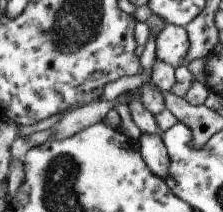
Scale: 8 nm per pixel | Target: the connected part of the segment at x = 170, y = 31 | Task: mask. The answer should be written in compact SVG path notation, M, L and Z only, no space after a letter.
M165 24L155 35L155 57L174 68L182 65L188 46L189 39L182 26Z

